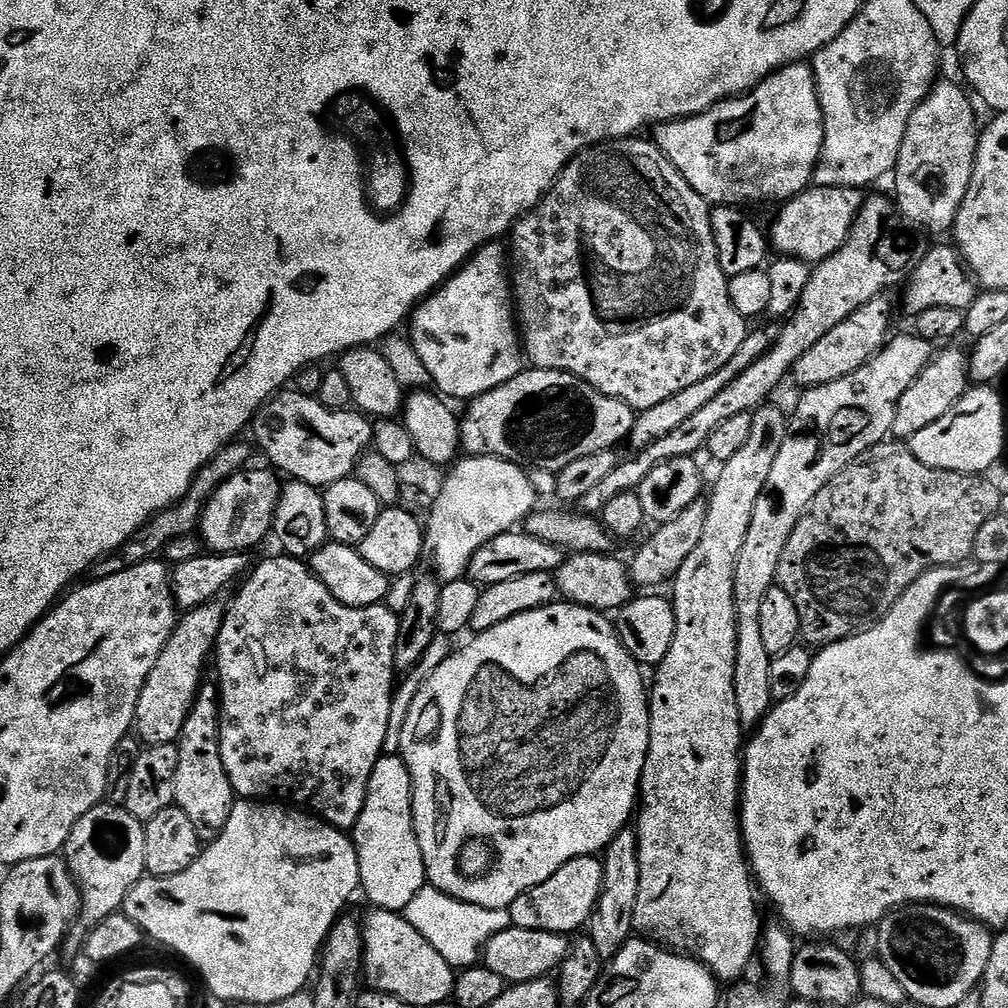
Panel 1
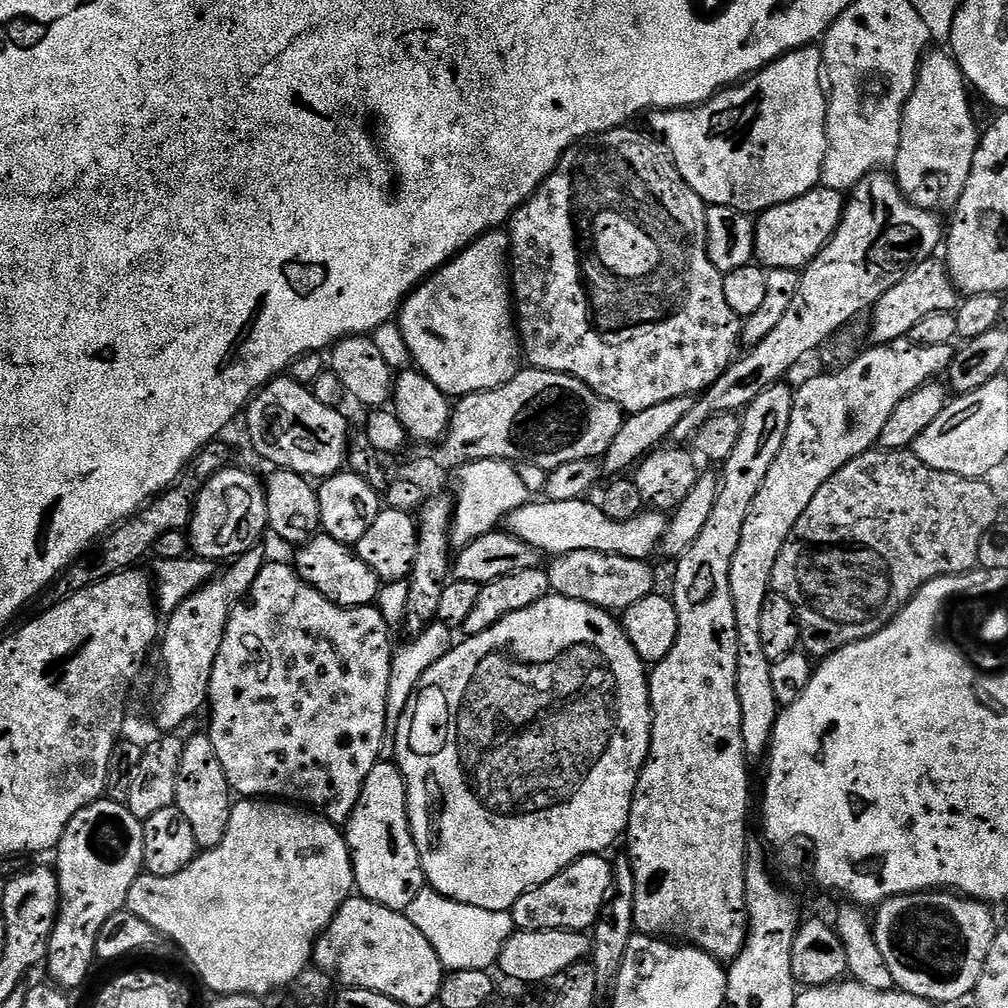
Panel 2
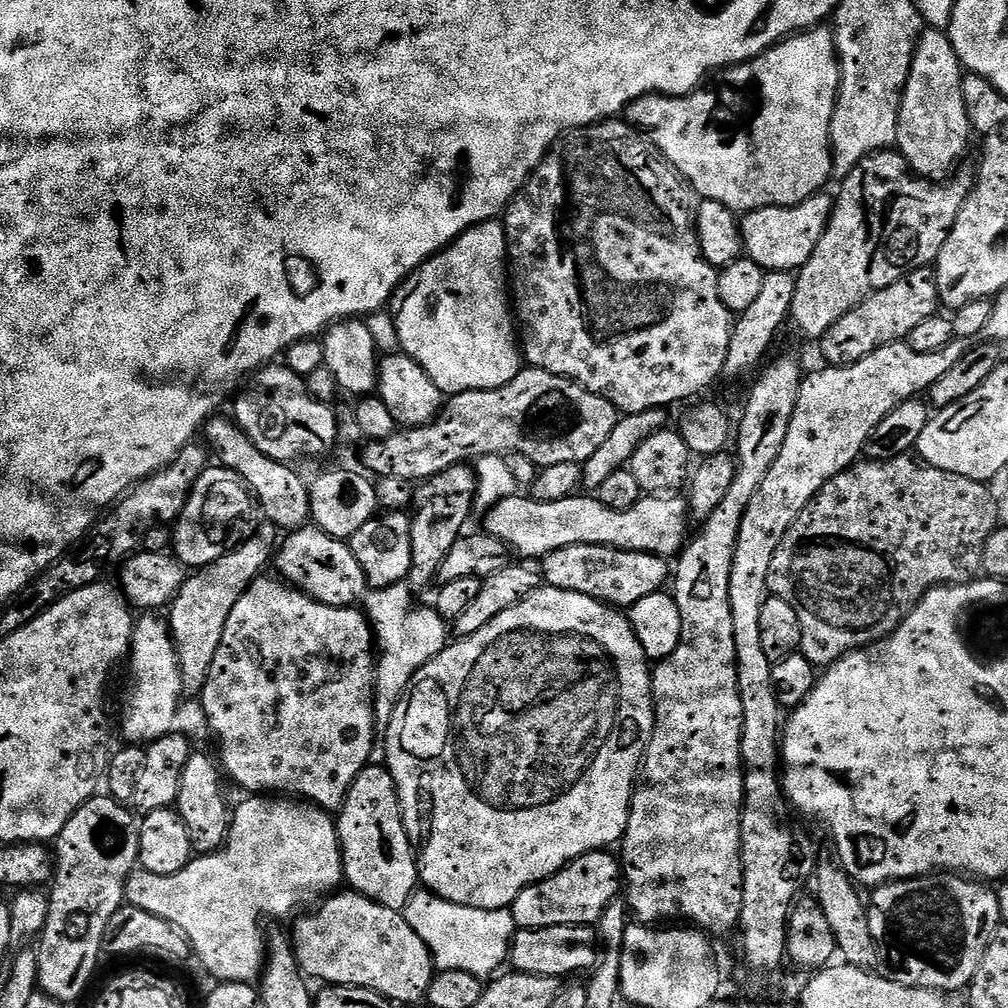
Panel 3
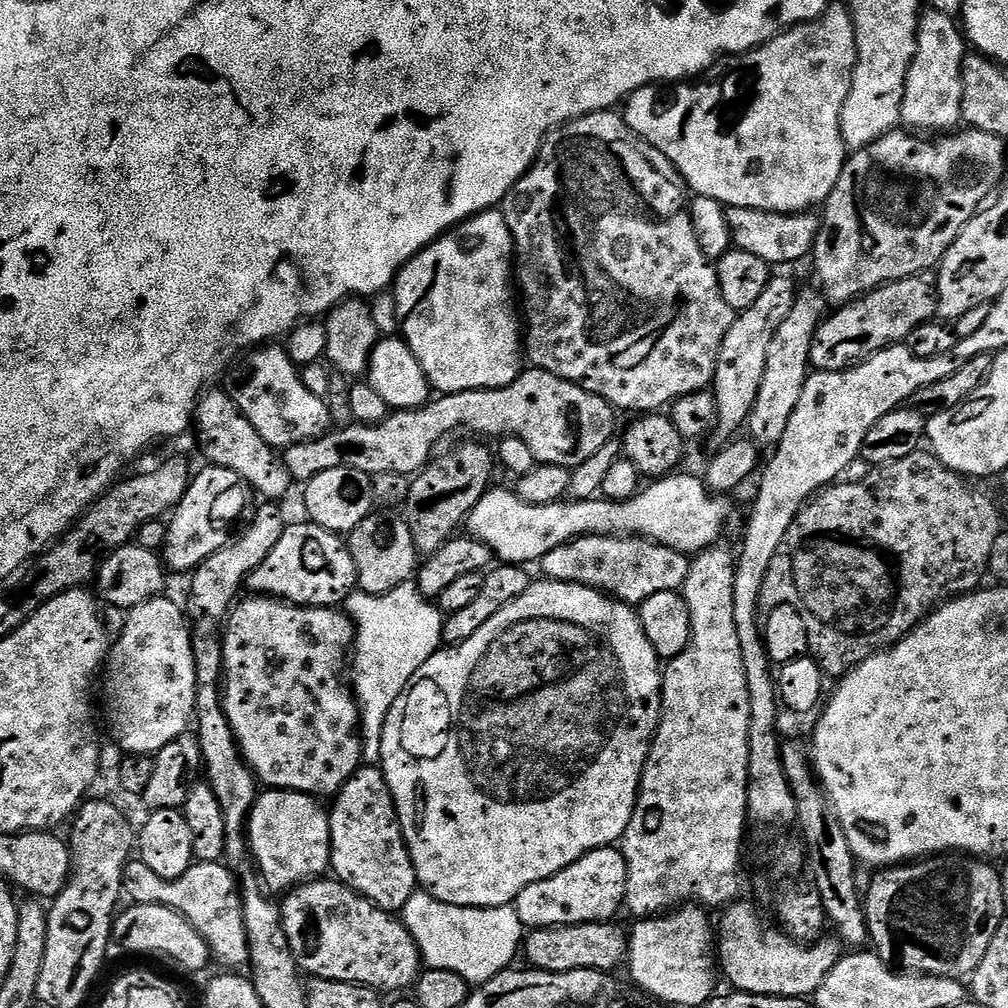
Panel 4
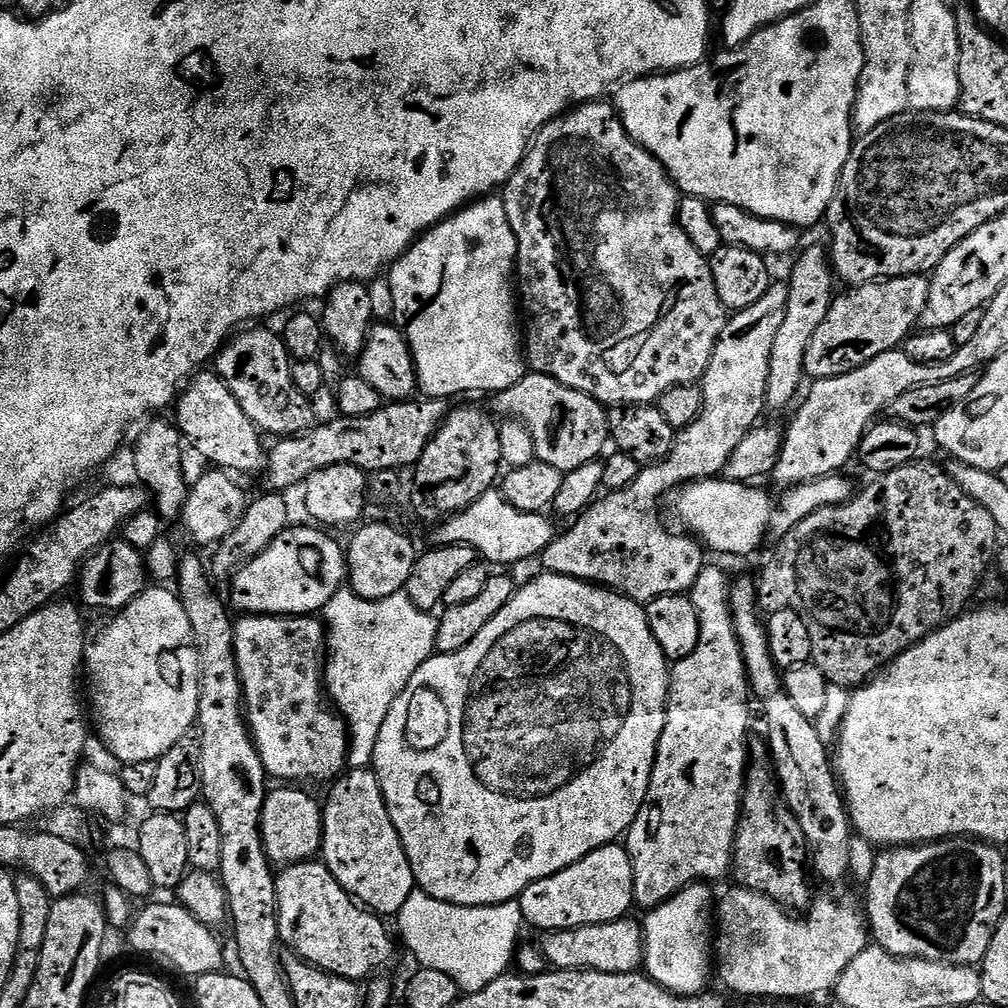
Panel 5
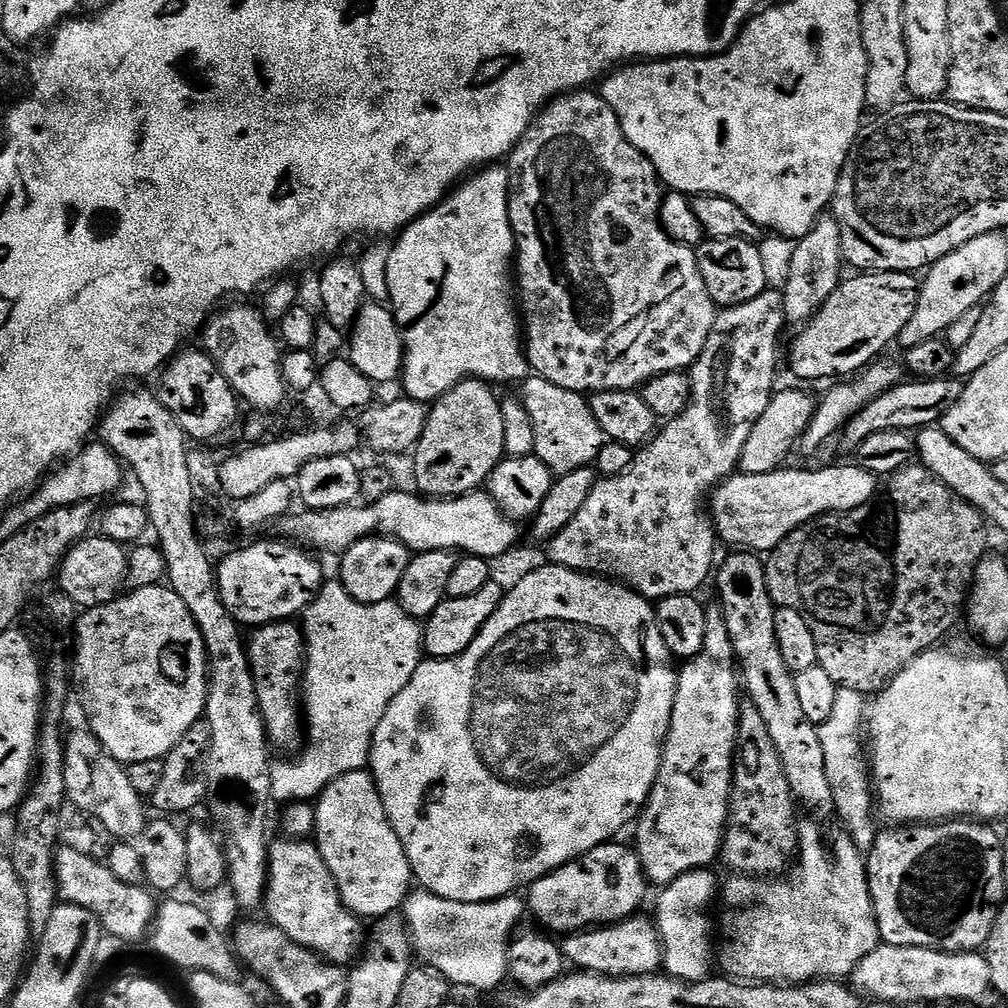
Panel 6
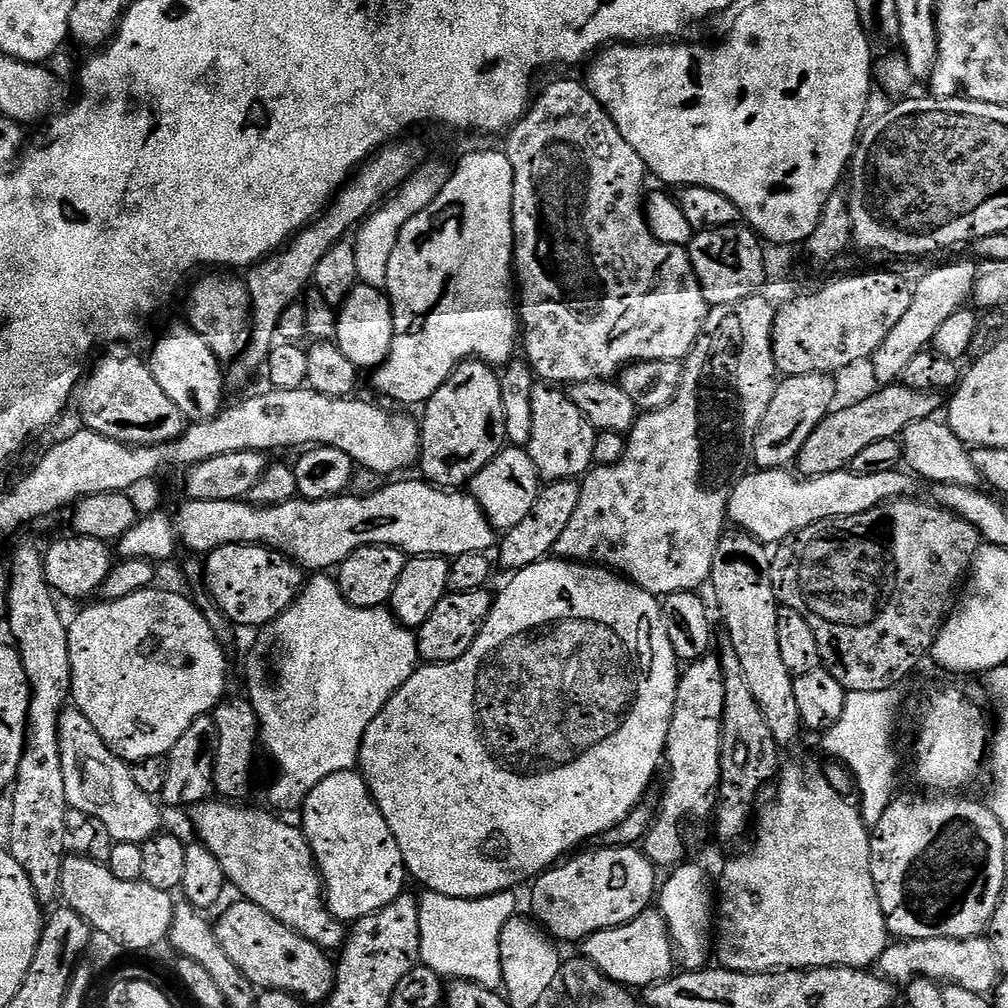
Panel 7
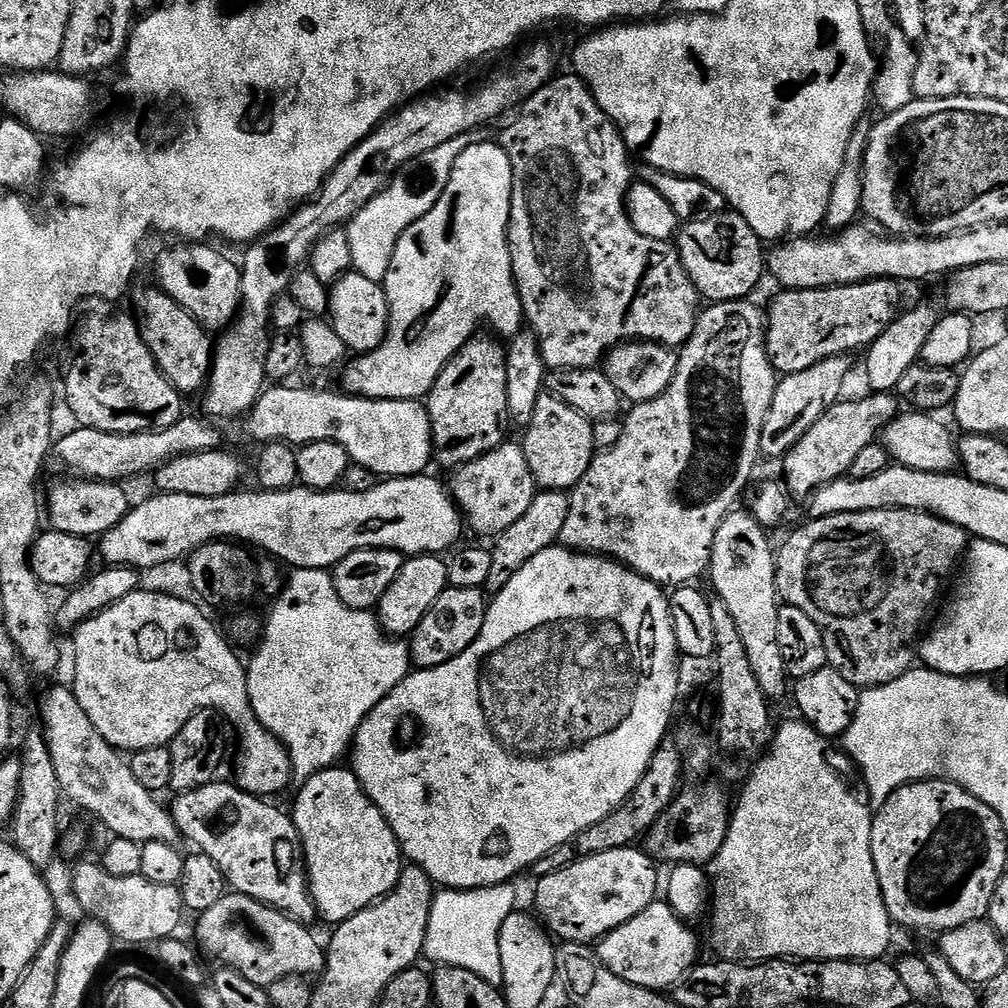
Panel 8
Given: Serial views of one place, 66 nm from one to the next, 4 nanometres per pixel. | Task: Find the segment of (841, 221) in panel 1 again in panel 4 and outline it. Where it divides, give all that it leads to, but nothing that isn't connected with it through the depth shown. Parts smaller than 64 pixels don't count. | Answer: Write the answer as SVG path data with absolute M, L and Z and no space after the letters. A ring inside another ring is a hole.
M728 208L728 229L732 232L732 242L737 249L762 258L770 266L792 264L811 253L820 232L821 217L815 211L807 212L767 212L753 208Z

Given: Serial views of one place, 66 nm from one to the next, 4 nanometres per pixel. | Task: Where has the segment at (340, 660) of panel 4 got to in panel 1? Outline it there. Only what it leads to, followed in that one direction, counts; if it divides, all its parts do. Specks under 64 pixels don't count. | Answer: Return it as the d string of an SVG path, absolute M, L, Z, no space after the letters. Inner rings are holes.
M287 554L279 555L268 558L251 569L250 575L239 585L240 593L233 598L232 605L230 603L227 605L222 630L216 639L214 668L216 664L216 676L220 679L218 691L222 766L230 778L230 786L237 797L253 802L283 802L288 806L299 806L319 816L327 824L332 824L341 830L351 830L356 827L358 814L362 814L370 774L384 751L386 730L390 726L390 710L394 695L392 679L397 679L398 676L394 662L394 646L398 642L400 617L388 607L387 603L351 608L338 602L305 561Z

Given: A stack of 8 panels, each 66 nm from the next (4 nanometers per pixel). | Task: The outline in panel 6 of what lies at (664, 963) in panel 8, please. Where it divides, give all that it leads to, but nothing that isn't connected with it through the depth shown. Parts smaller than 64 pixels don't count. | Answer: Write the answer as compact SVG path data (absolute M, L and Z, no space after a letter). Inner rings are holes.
M637 914L615 924L596 926L563 937L563 958L569 965L580 970L597 972L599 976L637 976L660 972L662 949L660 933L651 915Z

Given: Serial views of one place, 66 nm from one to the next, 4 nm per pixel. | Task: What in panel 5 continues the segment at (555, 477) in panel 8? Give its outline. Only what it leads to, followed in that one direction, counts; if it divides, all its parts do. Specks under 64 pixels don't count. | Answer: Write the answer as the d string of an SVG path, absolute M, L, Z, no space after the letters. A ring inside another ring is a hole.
M540 372L526 374L514 386L499 393L498 400L508 404L512 411L509 413L528 427L530 438L534 438L537 461L554 466L560 472L566 473L578 470L578 466L586 466L586 462L601 455L604 443L609 443L605 405L570 386L562 386L562 382L543 376Z

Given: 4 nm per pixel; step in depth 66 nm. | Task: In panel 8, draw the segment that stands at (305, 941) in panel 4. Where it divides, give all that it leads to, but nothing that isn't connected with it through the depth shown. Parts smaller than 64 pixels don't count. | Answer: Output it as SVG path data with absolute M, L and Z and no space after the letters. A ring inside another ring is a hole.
M213 782L202 786L198 790L190 790L189 792L181 792L175 797L176 801L170 804L170 811L172 814L172 821L178 826L181 837L185 841L189 840L193 844L193 849L199 850L203 855L214 858L215 864L218 866L218 870L222 870L224 877L228 879L228 886L231 891L241 892L246 894L250 898L254 898L258 902L268 904L272 908L277 908L279 912L285 912L287 916L291 916L292 919L300 921L301 924L309 926L315 925L318 920L318 913L316 910L316 903L312 901L312 891L308 888L308 870L304 867L304 847L300 845L300 835L296 829L296 824L292 821L291 815L287 811L284 812L280 808L275 808L275 803L269 802L267 799L259 796L251 796L249 792L244 792L235 783L229 782L229 784L220 784L221 782Z

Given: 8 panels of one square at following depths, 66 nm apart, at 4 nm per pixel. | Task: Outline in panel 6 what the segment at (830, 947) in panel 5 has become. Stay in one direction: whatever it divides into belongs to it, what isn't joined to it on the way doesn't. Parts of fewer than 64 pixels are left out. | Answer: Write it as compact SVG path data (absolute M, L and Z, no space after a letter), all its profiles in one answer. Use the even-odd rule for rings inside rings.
M816 824L799 825L800 843L798 855L794 861L794 867L783 878L757 878L755 876L733 875L733 880L723 881L722 904L724 900L724 913L718 916L718 968L725 977L737 982L780 982L789 984L807 984L809 980L831 980L833 978L848 978L855 972L856 967L875 950L877 944L881 943L878 922L874 902L868 885L868 866L865 853L860 852L859 846L851 835L840 836L832 844L832 852L824 845L824 836Z

